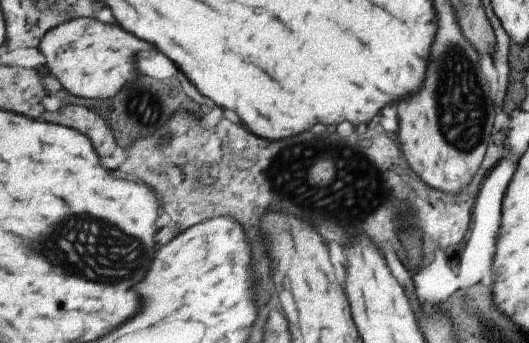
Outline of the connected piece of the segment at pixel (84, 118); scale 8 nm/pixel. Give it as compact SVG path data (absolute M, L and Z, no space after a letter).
M67 104L61 106L55 113L45 111L41 117L49 123L61 123L87 135L99 157L109 157L116 150L117 145L109 124L84 106Z

